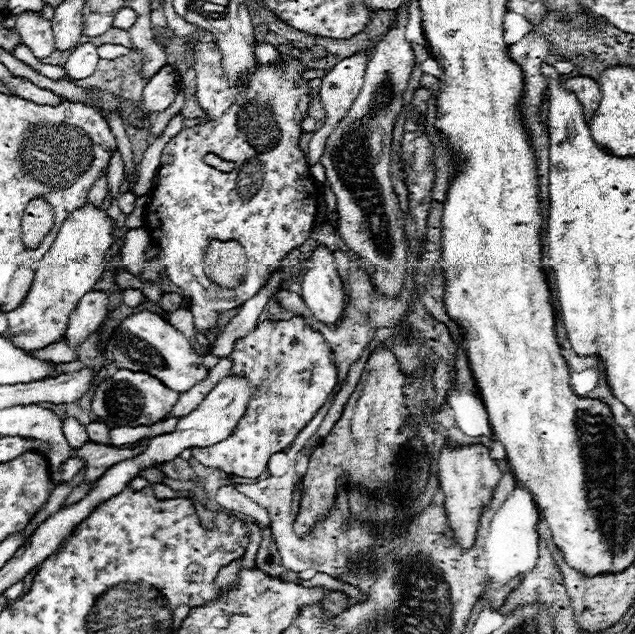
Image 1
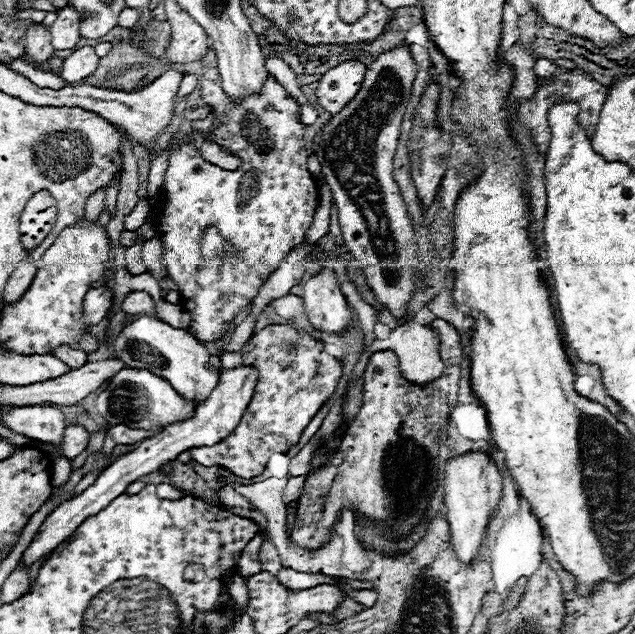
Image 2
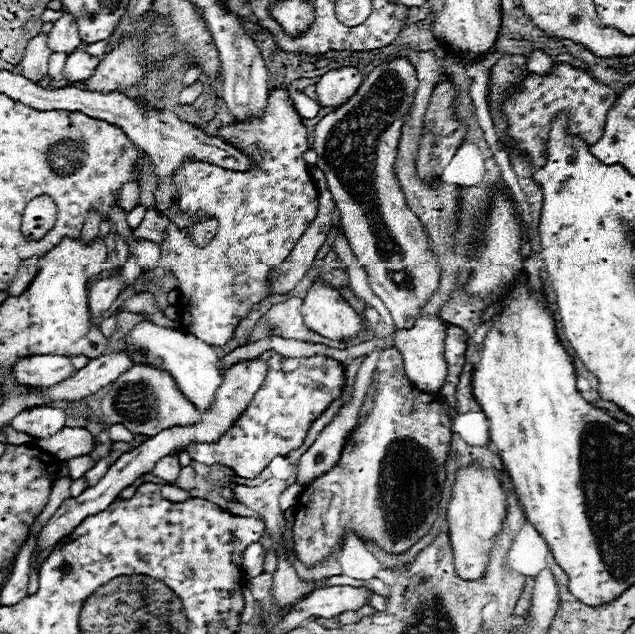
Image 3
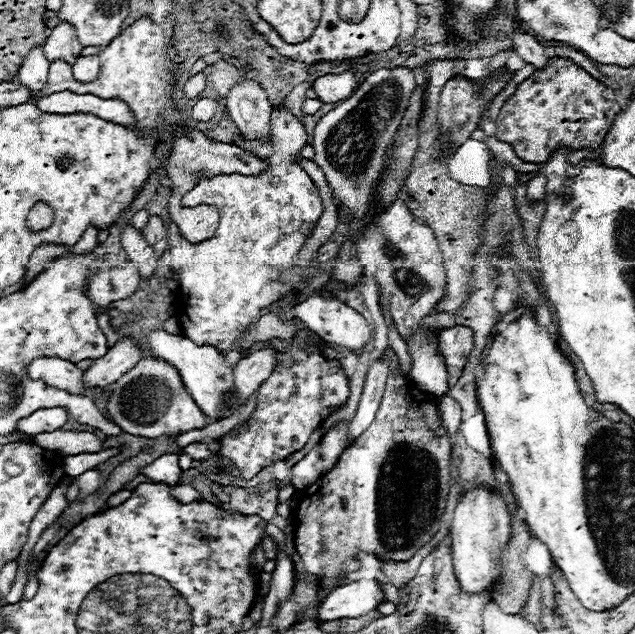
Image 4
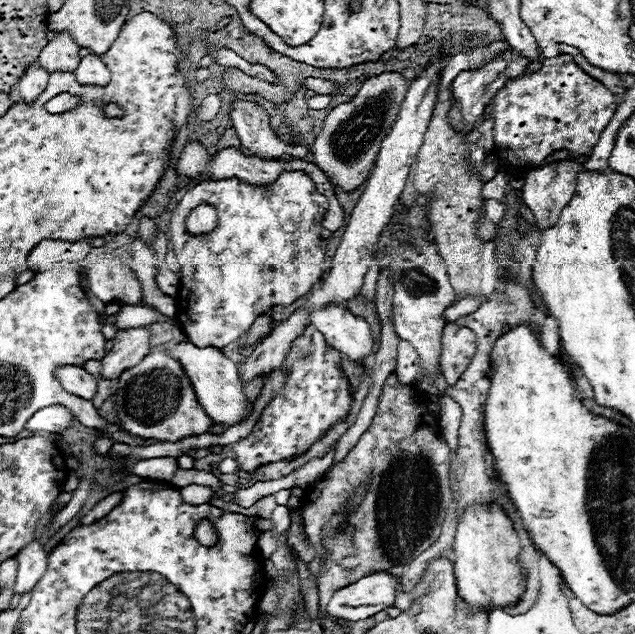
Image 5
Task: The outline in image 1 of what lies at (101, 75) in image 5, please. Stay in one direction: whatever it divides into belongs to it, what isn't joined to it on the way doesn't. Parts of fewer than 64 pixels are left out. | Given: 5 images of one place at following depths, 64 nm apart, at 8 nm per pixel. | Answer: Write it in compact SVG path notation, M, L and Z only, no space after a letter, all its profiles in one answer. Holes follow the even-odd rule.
M86 42L86 44L80 44L74 48L74 52L70 54L68 62L64 64L64 70L68 72L68 76L72 80L82 80L86 76L90 76L94 70L96 70L96 64L98 64L98 52L96 52L96 46Z

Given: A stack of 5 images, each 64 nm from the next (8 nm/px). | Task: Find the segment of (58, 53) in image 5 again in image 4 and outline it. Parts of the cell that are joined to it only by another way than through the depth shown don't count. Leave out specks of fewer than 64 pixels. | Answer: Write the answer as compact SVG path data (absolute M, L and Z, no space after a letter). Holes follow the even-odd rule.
M58 24L56 28L52 28L52 34L46 38L46 44L42 48L48 62L64 60L70 66L80 56L80 50L82 46L76 40L76 30L70 24Z

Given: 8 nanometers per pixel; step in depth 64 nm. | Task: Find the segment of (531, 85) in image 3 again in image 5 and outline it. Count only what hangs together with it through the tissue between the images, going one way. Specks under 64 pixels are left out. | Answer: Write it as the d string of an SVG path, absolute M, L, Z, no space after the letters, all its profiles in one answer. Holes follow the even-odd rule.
M560 54L556 58L546 58L538 72L506 80L486 104L472 130L478 130L484 118L492 118L494 150L512 150L518 166L542 166L550 154L560 150L568 150L574 158L590 156L616 108L618 104L608 88L580 70L570 54Z

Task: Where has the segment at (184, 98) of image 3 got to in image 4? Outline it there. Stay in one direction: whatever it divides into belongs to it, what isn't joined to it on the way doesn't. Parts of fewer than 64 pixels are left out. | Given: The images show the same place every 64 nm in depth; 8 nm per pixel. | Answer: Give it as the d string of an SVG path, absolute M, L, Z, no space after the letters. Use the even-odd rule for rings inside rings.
M200 72L200 74L192 76L192 78L186 82L186 86L184 86L184 96L186 96L186 98L196 98L196 96L204 90L204 86L206 86L206 74Z

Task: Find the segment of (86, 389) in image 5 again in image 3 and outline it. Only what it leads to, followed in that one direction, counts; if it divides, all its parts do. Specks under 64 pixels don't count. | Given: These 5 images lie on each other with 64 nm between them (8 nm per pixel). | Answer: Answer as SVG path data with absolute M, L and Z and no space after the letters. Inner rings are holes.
M30 356L24 360L18 360L14 366L16 380L20 384L36 384L36 386L56 386L64 382L66 378L72 378L76 374L76 368L70 364L66 356Z

